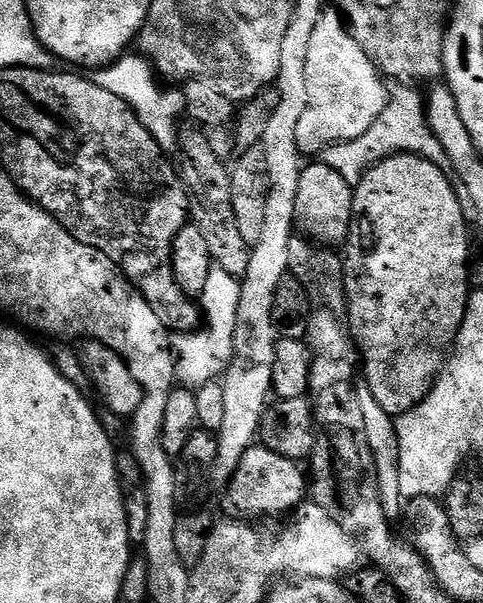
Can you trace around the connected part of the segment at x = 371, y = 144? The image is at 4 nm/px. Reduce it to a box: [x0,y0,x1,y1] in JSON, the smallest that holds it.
[321,81,450,184]

